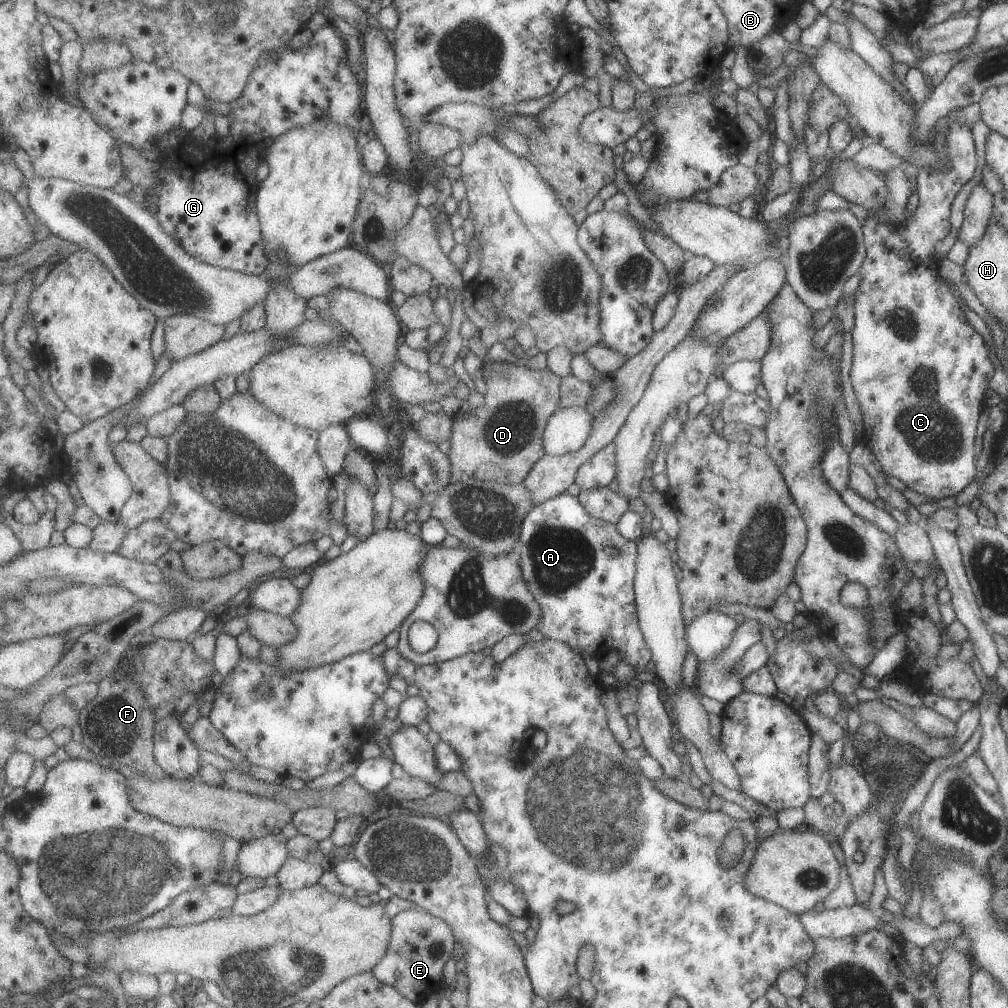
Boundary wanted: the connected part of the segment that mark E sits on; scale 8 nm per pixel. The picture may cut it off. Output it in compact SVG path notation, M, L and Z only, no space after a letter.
M415 906L393 918L393 940L388 955L373 971L385 984L394 985L406 997L422 1005L431 993L439 992L446 981L444 968L457 956L460 947L450 924L432 915L423 907Z

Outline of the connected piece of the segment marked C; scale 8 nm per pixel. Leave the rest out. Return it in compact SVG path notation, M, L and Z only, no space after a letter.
M956 120L950 121L946 125L948 132L947 140L945 141L945 152L947 153L951 170L942 172L935 170L933 167L922 167L919 170L919 174L917 175L917 193L920 196L920 205L916 212L911 214L911 212L905 209L904 223L894 225L893 223L888 223L885 218L885 214L891 204L888 203L878 211L869 211L869 217L862 221L863 234L867 244L867 254L860 270L862 281L855 292L855 326L853 329L854 358L850 372L852 387L854 388L856 399L860 403L864 418L864 429L861 441L872 450L872 453L880 462L881 468L888 478L893 477L894 479L899 479L914 492L938 500L961 494L971 481L977 479L978 472L976 471L976 464L980 449L976 446L975 442L977 426L980 415L991 402L988 384L995 374L994 366L990 358L988 358L987 344L984 342L983 336L969 324L956 296L950 291L949 284L946 282L944 276L946 265L941 264L941 269L937 270L936 268L932 268L932 266L930 268L928 266L928 263L931 264L931 261L934 261L931 252L934 244L939 240L944 240L950 233L950 206L955 196L964 184L974 177L974 172L978 168L972 129L966 124L958 123Z

